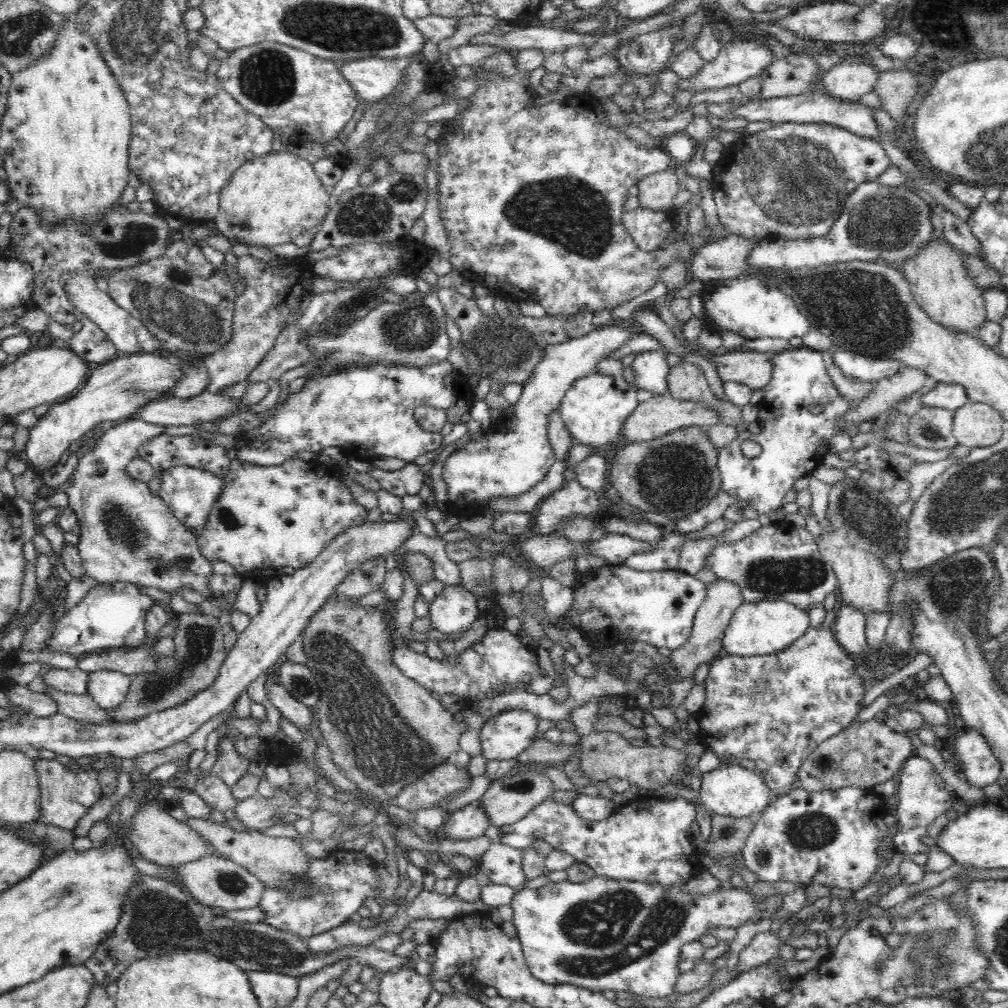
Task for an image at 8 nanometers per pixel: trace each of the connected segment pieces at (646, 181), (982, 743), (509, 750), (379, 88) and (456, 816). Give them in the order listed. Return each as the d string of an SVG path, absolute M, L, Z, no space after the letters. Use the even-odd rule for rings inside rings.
M672 166L659 173L645 176L638 184L640 207L652 210L674 211L674 198L678 194L680 178Z
M962 729L955 748L958 774L972 787L982 789L997 782L1001 773L1000 761L979 732Z
M523 708L504 710L481 728L481 756L488 760L517 758L534 742L538 716Z
M377 57L337 63L339 72L353 86L356 96L374 103L390 96L399 85L402 71L409 65L406 58Z
M473 801L470 804L453 811L451 817L446 817L444 824L437 831L438 840L470 840L484 834L490 826L488 813L482 803Z

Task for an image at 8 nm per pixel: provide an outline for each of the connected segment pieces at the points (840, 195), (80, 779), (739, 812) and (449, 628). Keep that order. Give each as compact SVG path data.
M783 122L754 134L743 134L725 147L722 160L713 164L710 182L719 222L732 234L760 240L784 236L790 239L826 236L838 220L847 196L866 181L876 181L891 165L885 148L838 125L828 123Z
M39 758L34 767L40 777L41 815L36 820L38 824L51 824L73 831L88 809L92 808L100 798L104 798L98 784L99 771L90 766L71 768L61 764L57 759Z
M724 762L717 769L702 773L696 785L700 793L700 802L708 812L734 818L750 816L754 822L762 816L774 798L769 786L755 771Z
M446 585L444 592L430 603L429 613L432 626L444 634L460 634L466 632L470 624L478 616L477 597L464 585Z

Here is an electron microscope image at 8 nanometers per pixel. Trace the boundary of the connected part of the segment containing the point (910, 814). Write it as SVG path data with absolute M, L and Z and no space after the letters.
M918 754L907 758L897 773L899 780L897 820L899 831L893 837L895 851L908 853L912 856L929 852L926 836L930 825L942 816L953 804L956 798L948 793L942 776L934 769L934 764Z

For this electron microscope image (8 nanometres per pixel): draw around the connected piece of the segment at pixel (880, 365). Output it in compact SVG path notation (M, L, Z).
M842 345L834 347L831 360L848 378L875 384L882 378L896 374L903 364L893 358L866 357L846 350Z

